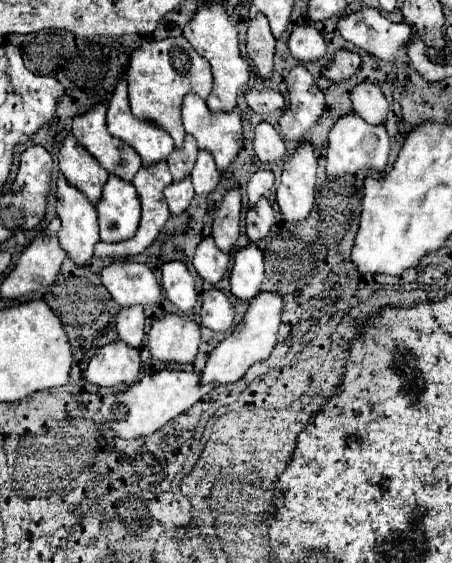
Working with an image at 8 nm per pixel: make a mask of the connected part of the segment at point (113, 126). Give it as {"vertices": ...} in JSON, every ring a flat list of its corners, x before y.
{"vertices":[[122,77,116,85,108,105,108,133,134,147,144,167,166,161,168,155,174,151,174,143,172,137,168,137,168,133,164,133,152,123,134,119,128,105,126,77]]}

